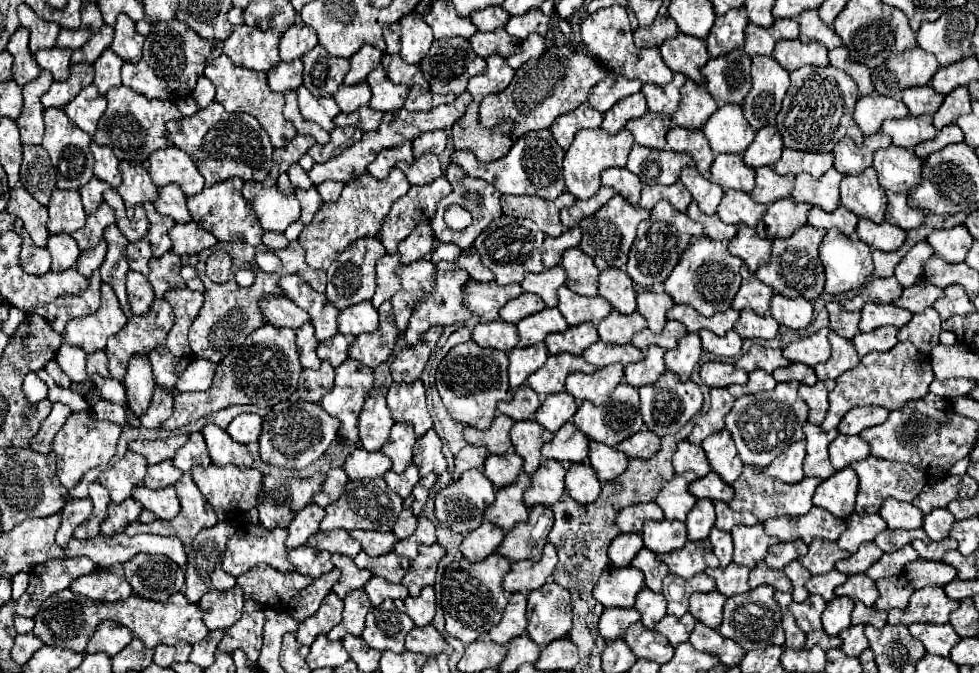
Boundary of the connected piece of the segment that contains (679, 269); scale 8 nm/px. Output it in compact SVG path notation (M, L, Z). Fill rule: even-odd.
M700 236L692 240L684 250L678 266L666 278L664 290L676 304L690 304L704 316L720 314L732 306L732 300L740 288L740 266L742 260L730 256L726 244L716 242L708 236Z

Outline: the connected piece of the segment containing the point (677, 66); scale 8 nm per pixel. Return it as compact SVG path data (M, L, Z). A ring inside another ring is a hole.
M678 34L672 40L666 40L660 46L664 64L676 74L682 72L684 76L692 78L696 84L704 84L704 76L700 68L708 62L710 54L706 52L706 42L702 38Z

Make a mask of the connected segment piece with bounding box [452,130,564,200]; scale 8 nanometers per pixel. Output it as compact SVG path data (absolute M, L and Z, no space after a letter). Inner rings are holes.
M538 130L538 132L524 134L522 138L514 142L506 158L500 158L498 162L480 162L476 160L472 152L466 152L466 150L452 154L452 162L462 166L466 174L484 178L502 194L516 194L516 196L528 194L528 196L538 196L544 200L554 200L564 192L562 158L564 158L564 150L556 144L550 130Z

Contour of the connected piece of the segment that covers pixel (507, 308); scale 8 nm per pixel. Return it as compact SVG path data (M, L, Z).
M524 292L524 294L512 298L510 302L506 302L506 304L500 308L500 318L502 318L504 322L516 324L518 320L522 320L522 318L526 318L526 316L530 316L530 314L536 314L536 312L540 312L540 310L544 310L542 298L536 296L536 294Z

